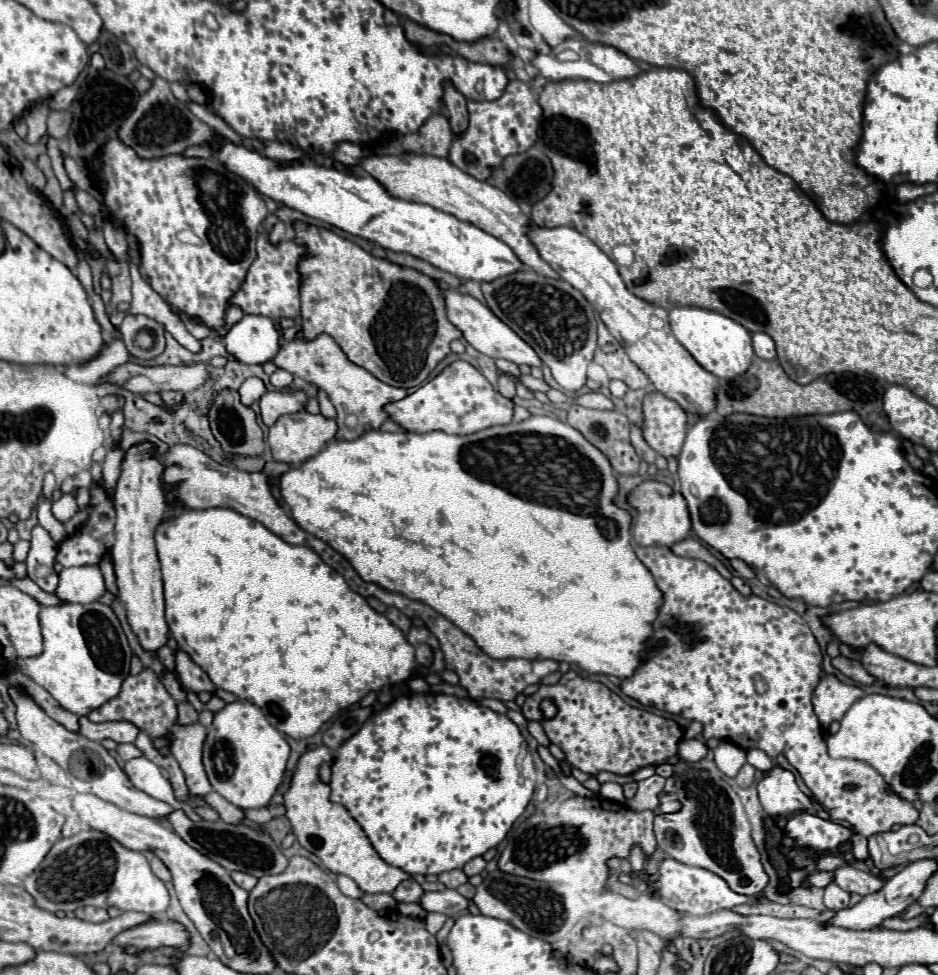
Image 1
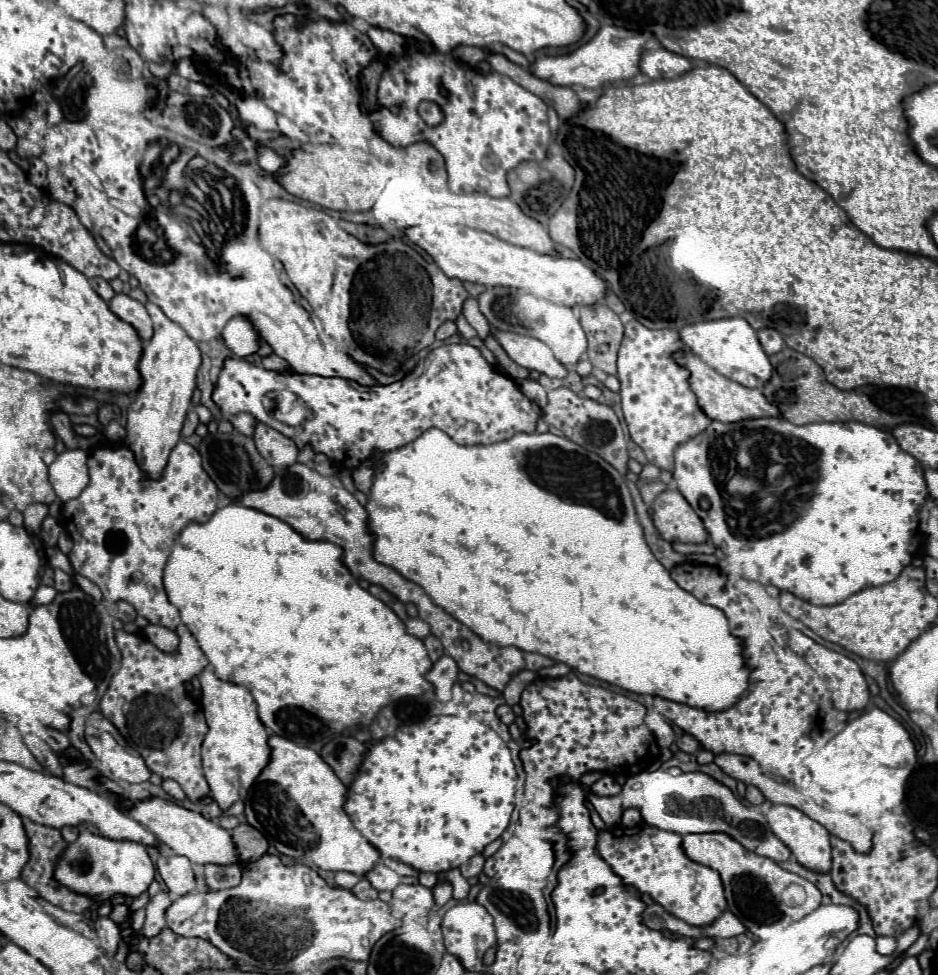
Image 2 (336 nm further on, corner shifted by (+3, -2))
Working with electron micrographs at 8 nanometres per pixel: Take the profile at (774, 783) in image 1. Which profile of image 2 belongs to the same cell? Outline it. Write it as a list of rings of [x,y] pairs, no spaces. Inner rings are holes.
[[[771,805],[769,813],[767,813],[765,817],[767,817],[767,823],[769,823],[771,831],[775,833],[775,837],[777,837],[779,841],[783,841],[783,843],[791,849],[793,857],[795,857],[801,865],[805,865],[805,867],[811,869],[811,871],[821,871],[821,873],[831,869],[829,831],[827,831],[821,823],[813,821],[813,819],[807,817],[803,811],[791,807],[791,805]]]

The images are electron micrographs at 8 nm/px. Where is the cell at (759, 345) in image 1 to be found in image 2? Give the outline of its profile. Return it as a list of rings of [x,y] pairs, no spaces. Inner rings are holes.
[[[759,329],[757,337],[759,337],[759,343],[763,345],[763,351],[767,355],[779,353],[783,349],[783,337],[775,329]]]

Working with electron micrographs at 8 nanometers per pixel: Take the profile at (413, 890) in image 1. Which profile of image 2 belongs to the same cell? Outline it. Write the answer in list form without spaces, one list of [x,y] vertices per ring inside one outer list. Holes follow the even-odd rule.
[[[383,863],[375,865],[365,877],[369,879],[369,883],[371,883],[377,891],[393,891],[393,889],[401,883],[401,877],[399,877],[395,871],[391,871],[389,867],[385,867]]]

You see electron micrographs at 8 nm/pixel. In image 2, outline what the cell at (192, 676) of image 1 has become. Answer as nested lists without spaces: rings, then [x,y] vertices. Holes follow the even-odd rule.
[[[147,625],[145,629],[145,637],[161,651],[167,651],[167,653],[175,653],[175,649],[179,647],[179,637],[175,631],[167,629],[167,627],[161,627],[161,625]]]

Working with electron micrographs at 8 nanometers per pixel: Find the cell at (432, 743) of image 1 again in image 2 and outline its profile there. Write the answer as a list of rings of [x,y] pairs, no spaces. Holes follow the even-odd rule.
[[[435,715],[435,717],[427,717],[419,723],[401,725],[401,727],[397,727],[397,731],[391,737],[385,737],[385,739],[381,739],[381,741],[377,741],[369,747],[369,751],[365,753],[363,765],[359,767],[359,773],[357,773],[355,781],[347,789],[347,801],[345,801],[343,809],[351,817],[357,831],[381,853],[381,857],[397,859],[397,861],[401,861],[405,865],[411,865],[413,869],[423,871],[423,873],[443,873],[443,871],[449,871],[453,867],[459,867],[459,865],[467,863],[473,855],[483,853],[483,849],[491,841],[499,839],[501,833],[507,829],[513,807],[515,807],[515,787],[517,787],[519,776],[516,767],[517,763],[515,763],[513,753],[509,751],[507,743],[485,723],[481,723],[473,717],[461,717],[461,715]]]

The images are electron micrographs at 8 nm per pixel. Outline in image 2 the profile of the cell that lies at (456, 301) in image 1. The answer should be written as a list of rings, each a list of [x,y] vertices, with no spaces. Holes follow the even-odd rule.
[[[493,331],[493,337],[505,349],[505,353],[521,367],[529,371],[543,373],[547,377],[565,377],[567,369],[553,357],[551,349],[539,339],[509,333],[509,331]]]

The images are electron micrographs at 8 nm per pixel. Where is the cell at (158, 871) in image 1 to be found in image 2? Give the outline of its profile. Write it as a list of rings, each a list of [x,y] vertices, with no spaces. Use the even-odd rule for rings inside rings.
[[[163,853],[157,859],[157,871],[173,895],[187,895],[195,889],[195,873],[187,857]]]

